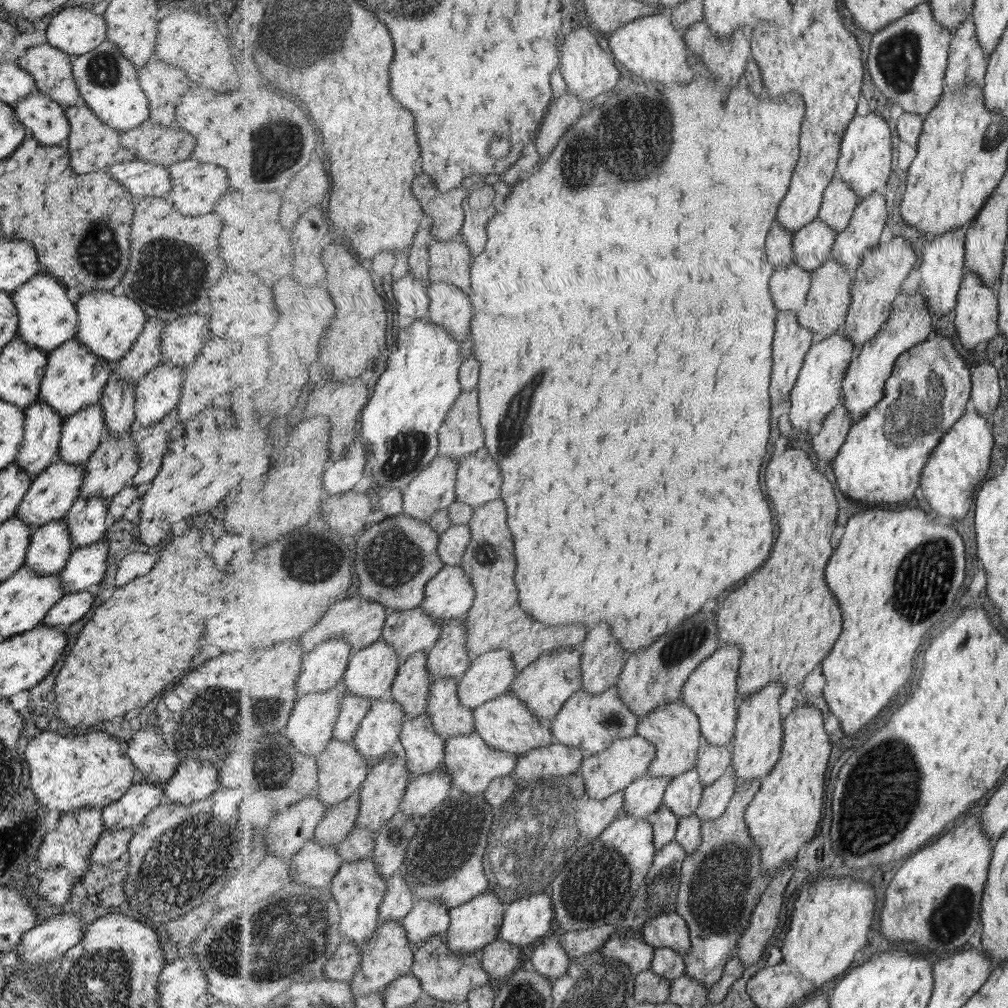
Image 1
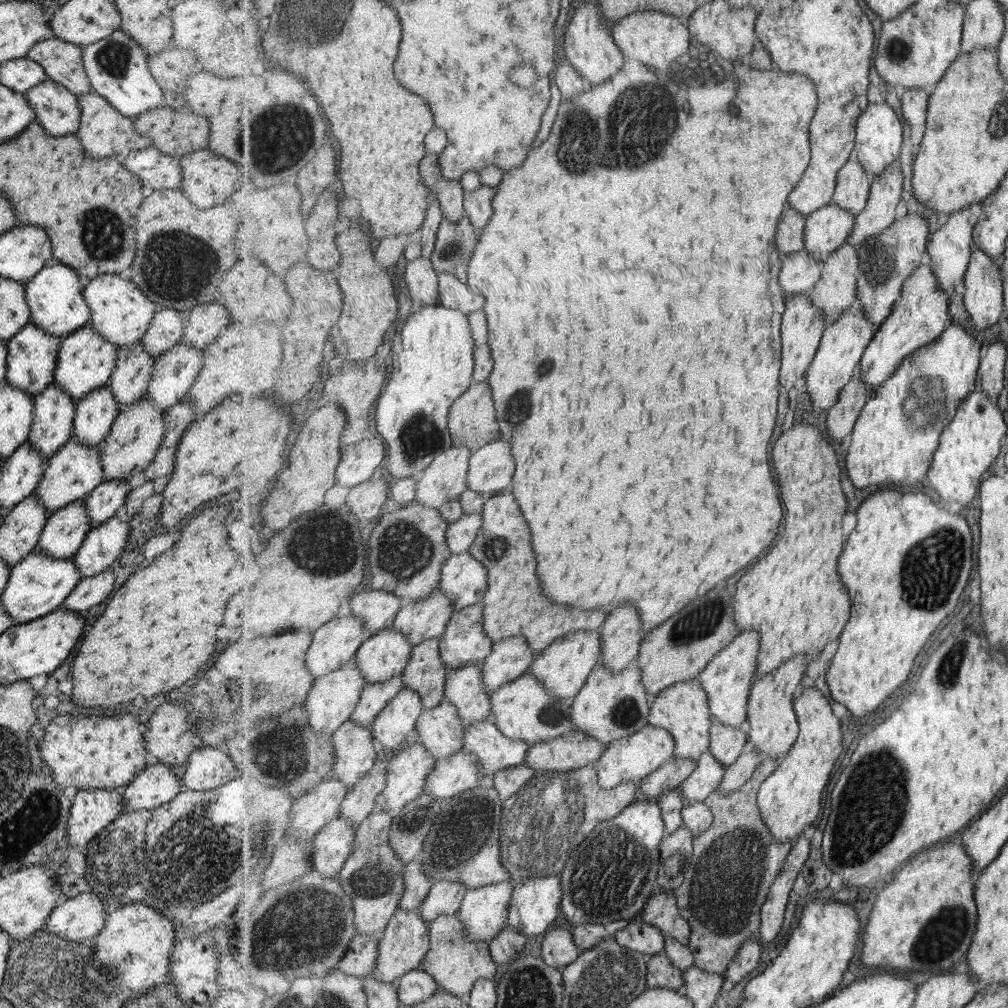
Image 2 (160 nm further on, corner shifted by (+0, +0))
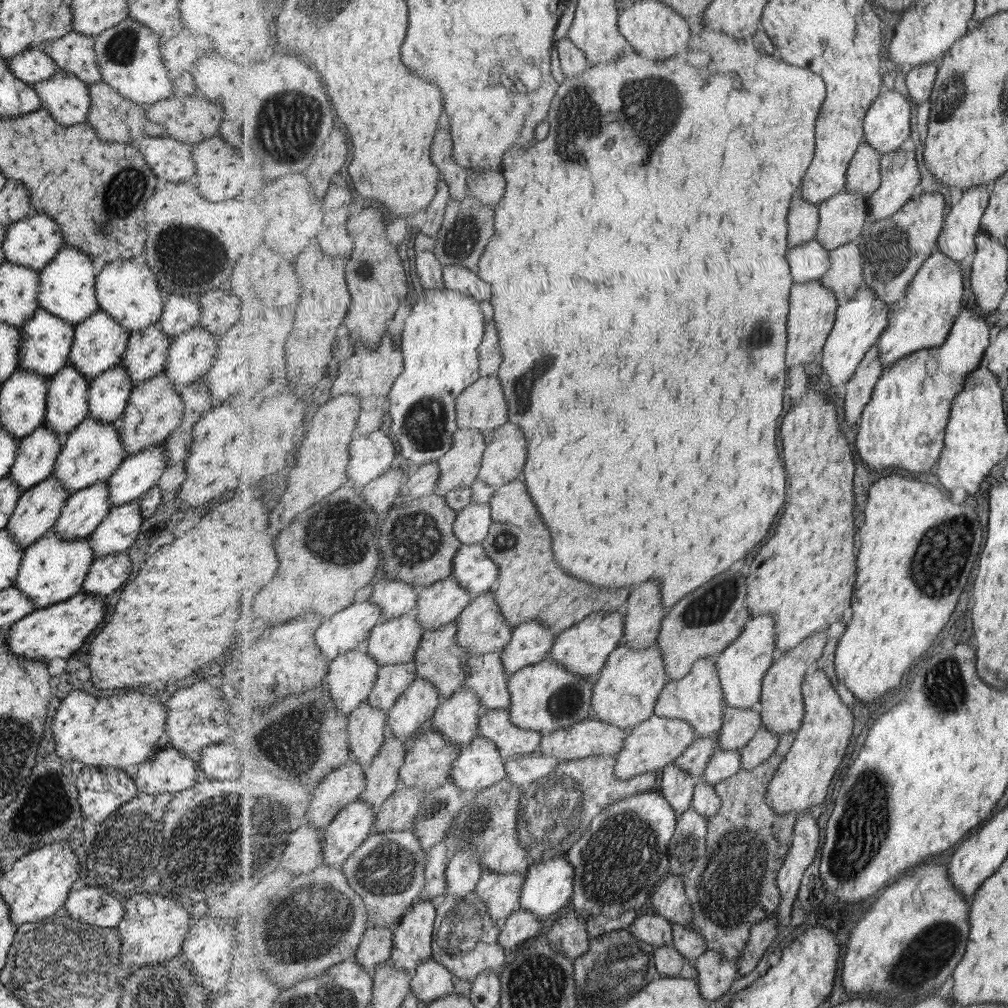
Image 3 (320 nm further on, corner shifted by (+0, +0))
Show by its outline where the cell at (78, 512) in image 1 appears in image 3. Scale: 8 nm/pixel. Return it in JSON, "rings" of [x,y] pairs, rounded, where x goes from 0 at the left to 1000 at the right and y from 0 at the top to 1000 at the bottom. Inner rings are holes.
{"rings":[[[163,439],[126,452],[106,475],[109,504],[137,495],[154,479],[165,463]]]}

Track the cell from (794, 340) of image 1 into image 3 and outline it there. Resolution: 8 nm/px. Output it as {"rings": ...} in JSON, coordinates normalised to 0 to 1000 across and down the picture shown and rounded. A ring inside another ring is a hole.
{"rings":[[[814,279],[788,282],[783,312],[783,365],[791,361],[809,364],[829,321],[833,304],[829,290]]]}

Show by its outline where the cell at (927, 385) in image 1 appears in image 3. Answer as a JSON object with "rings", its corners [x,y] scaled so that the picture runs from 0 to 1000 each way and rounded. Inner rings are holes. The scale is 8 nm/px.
{"rings":[[[956,307],[936,342],[907,349],[878,364],[852,419],[849,434],[852,457],[876,470],[886,464],[896,464],[912,473],[917,468],[926,467],[938,443],[939,422],[944,412],[944,403],[948,400],[949,392],[956,387],[959,372],[974,364],[976,351],[984,340],[987,329],[987,323],[981,323],[973,312]]]}

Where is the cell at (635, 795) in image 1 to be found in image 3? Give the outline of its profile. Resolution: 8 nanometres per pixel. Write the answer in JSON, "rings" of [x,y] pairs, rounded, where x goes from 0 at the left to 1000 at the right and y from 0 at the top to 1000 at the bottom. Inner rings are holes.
{"rings":[[[713,731],[690,734],[670,757],[686,767],[689,772],[695,771],[707,749],[714,744]]]}

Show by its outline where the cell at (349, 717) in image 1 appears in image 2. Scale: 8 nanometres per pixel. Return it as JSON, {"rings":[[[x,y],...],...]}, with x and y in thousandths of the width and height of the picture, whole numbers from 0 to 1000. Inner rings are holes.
{"rings":[[[400,671],[387,673],[380,677],[365,678],[358,689],[357,698],[349,708],[348,716],[358,720],[368,720],[380,703],[403,681]]]}

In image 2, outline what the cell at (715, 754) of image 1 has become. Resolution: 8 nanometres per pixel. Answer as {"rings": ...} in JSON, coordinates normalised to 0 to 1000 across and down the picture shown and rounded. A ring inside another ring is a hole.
{"rings":[[[710,716],[705,724],[703,745],[721,762],[724,758],[731,757],[742,736],[743,730],[740,720],[727,722],[727,720],[719,720],[715,716]]]}

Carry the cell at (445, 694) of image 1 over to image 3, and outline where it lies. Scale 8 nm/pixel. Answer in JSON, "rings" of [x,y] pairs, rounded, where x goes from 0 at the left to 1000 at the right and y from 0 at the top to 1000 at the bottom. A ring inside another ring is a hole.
{"rings":[[[498,647],[465,653],[464,673],[459,682],[469,684],[475,690],[480,704],[503,703],[508,700],[504,671]]]}

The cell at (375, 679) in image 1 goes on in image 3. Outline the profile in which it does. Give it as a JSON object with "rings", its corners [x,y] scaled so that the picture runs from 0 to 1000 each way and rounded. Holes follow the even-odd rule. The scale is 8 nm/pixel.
{"rings":[[[414,607],[379,615],[367,629],[362,643],[378,662],[410,657],[421,632]]]}

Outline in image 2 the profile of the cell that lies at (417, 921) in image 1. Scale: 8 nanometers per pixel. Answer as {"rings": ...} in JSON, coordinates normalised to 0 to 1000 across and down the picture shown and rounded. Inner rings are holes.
{"rings":[[[459,874],[433,875],[429,879],[427,888],[416,900],[416,906],[424,917],[428,917],[429,913],[438,911],[439,908],[452,908],[458,900],[464,882]]]}

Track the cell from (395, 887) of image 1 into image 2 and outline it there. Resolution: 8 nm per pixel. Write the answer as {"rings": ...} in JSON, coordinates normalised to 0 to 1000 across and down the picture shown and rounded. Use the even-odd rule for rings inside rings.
{"rings":[[[413,852],[402,860],[403,884],[398,892],[396,901],[403,904],[412,904],[427,888],[431,871],[422,867],[420,855]]]}

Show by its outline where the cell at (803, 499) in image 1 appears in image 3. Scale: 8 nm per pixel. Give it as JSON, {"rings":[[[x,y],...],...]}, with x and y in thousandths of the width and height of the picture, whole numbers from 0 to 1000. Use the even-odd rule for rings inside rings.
{"rings":[[[810,378],[801,384],[801,387],[795,392],[792,402],[783,407],[783,411],[781,411],[781,415],[777,419],[777,425],[775,425],[777,454],[779,454],[779,462],[781,462],[781,468],[783,468],[783,490],[781,490],[779,508],[777,508],[777,514],[773,516],[771,526],[755,542],[755,546],[753,546],[753,550],[749,554],[749,560],[745,562],[743,571],[739,574],[741,575],[741,601],[743,601],[747,612],[765,608],[770,613],[771,651],[794,640],[799,633],[805,631],[807,628],[822,623],[822,620],[826,619],[826,617],[841,615],[841,605],[844,603],[848,592],[848,575],[851,572],[851,554],[850,550],[848,550],[848,524],[850,524],[850,520],[848,520],[848,514],[846,514],[846,506],[848,506],[848,488],[846,486],[848,486],[848,468],[850,468],[848,457],[850,455],[848,455],[848,446],[844,444],[844,440],[842,440],[840,433],[836,431],[834,421],[832,421],[832,411],[830,411],[830,403],[828,403],[827,398],[828,391],[814,386]]]}

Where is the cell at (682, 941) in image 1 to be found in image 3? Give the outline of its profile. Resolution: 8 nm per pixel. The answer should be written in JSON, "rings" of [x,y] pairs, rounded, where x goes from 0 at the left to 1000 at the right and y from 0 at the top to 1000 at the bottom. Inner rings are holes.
{"rings":[[[664,867],[647,886],[646,896],[646,905],[662,910],[668,918],[688,920],[688,903],[678,868]]]}

